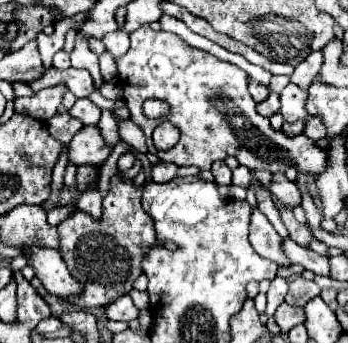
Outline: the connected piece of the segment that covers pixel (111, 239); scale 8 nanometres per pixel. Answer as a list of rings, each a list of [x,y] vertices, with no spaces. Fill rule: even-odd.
[[[115,173],[109,181],[109,191],[103,199],[103,217],[93,219],[85,211],[71,213],[61,225],[61,255],[77,281],[85,285],[85,291],[69,303],[79,307],[99,307],[117,301],[117,297],[127,295],[133,289],[135,279],[143,273],[141,261],[145,253],[157,245],[157,233],[153,229],[153,219],[145,213],[141,205],[143,187],[133,185]]]

